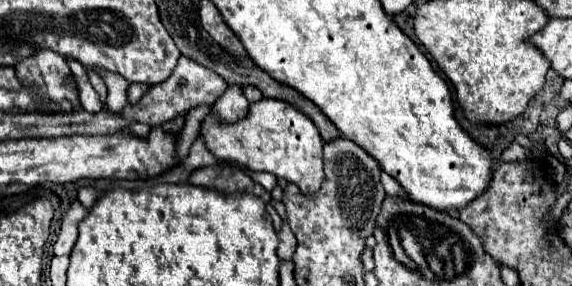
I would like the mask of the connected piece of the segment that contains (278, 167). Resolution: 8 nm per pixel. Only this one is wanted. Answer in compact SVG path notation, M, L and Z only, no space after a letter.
M261 98L249 104L247 116L237 122L223 122L215 114L207 114L199 134L217 158L235 160L251 170L271 172L277 178L295 182L303 194L313 194L323 182L323 140L315 124L283 100Z

